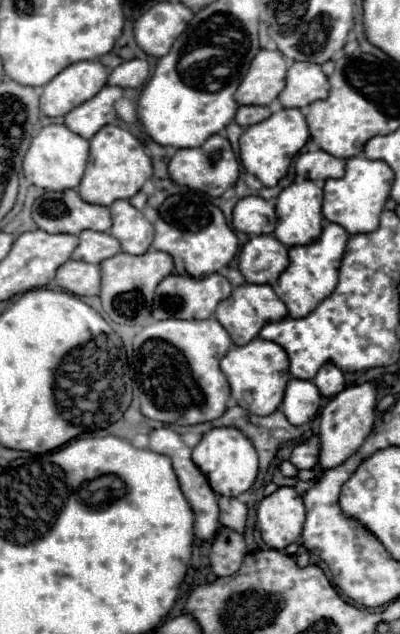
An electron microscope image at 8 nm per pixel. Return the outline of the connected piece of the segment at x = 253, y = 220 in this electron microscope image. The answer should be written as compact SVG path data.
M247 196L237 202L233 210L233 228L249 236L273 234L277 224L275 206L259 196Z

